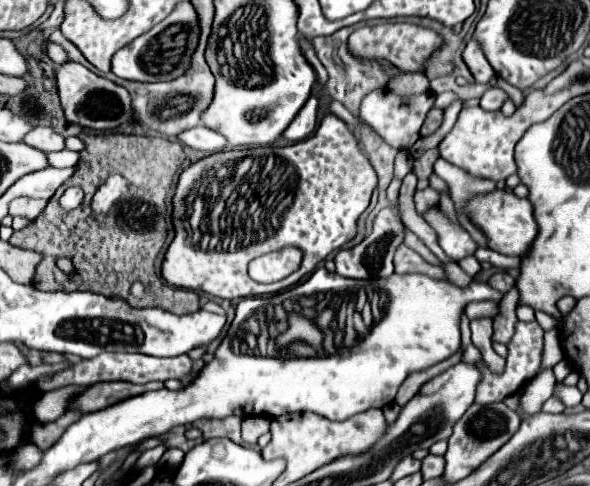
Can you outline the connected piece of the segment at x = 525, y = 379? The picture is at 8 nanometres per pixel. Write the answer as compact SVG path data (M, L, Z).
M516 322L516 332L510 338L508 346L508 356L506 356L506 366L502 374L494 374L488 364L484 360L476 362L476 368L482 372L482 380L478 382L476 388L476 404L492 404L492 402L500 402L510 394L516 394L524 384L528 384L534 376L540 374L542 370L542 336L544 330L540 328L538 322Z

